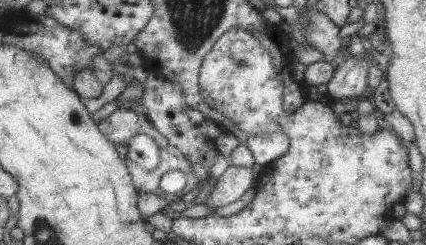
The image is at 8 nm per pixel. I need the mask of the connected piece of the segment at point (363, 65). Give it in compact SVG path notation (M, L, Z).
M369 52L359 60L348 55L343 62L333 70L331 80L325 88L329 96L343 100L357 99L368 91L367 73L372 59Z

